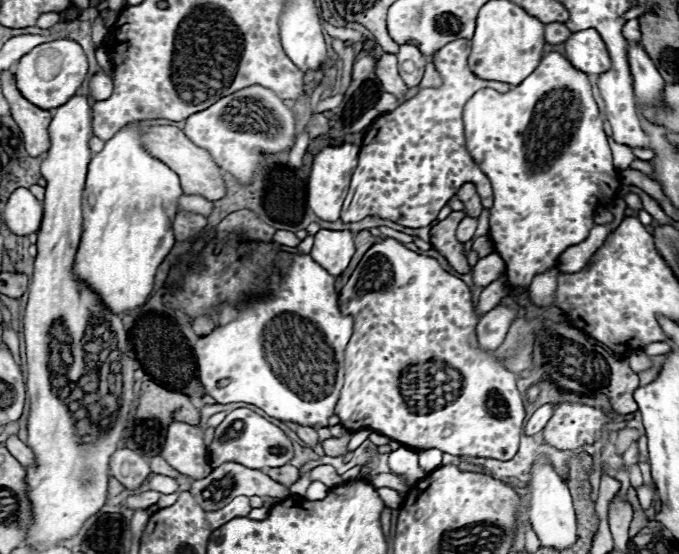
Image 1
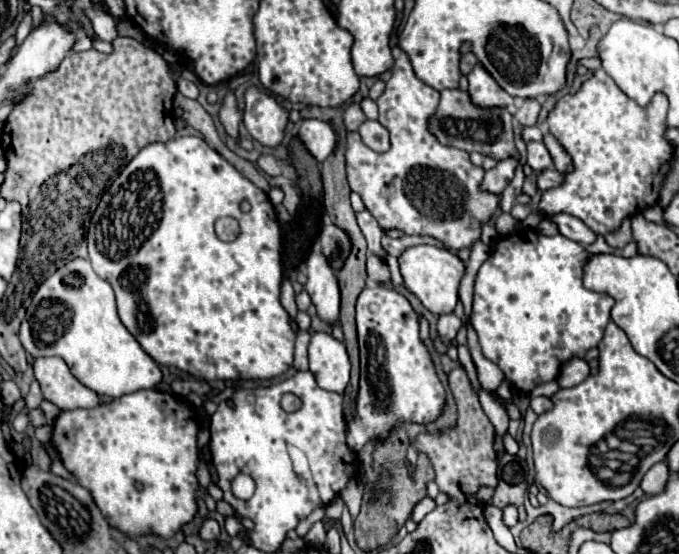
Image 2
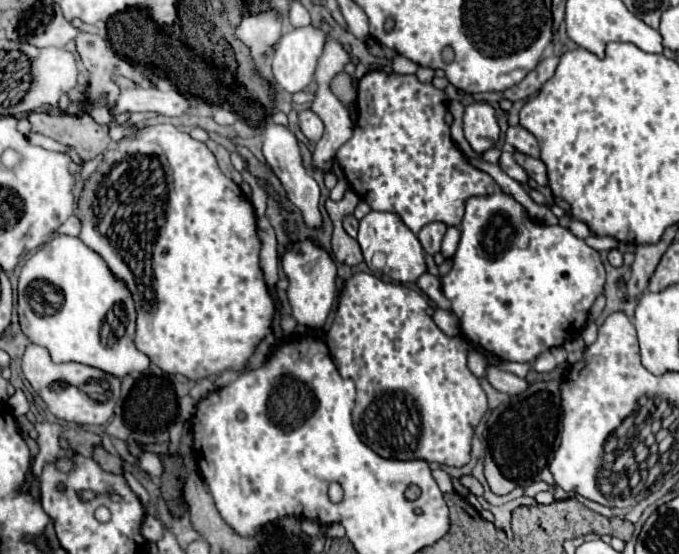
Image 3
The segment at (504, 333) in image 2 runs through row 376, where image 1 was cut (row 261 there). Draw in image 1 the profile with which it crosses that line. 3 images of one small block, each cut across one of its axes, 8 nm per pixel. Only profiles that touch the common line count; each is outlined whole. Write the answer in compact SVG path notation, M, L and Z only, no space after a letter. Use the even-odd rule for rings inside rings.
M548 52L542 56L538 68L518 86L514 86L510 92L506 94L500 94L492 88L482 88L478 90L466 104L464 108L464 128L466 128L466 146L468 146L468 152L470 156L478 162L478 166L482 168L482 172L490 178L492 182L492 188L494 188L494 206L490 208L490 238L496 246L496 252L502 256L502 260L506 260L506 276L510 280L510 284L516 284L516 286L528 286L532 282L532 278L536 274L542 274L546 272L548 268L552 268L558 260L558 256L570 248L570 246L576 246L580 244L590 228L594 226L594 212L598 206L604 206L606 202L612 202L620 190L620 174L618 170L614 168L612 164L612 152L610 152L610 146L608 146L608 136L604 132L604 122L600 118L600 112L598 112L598 106L594 102L594 96L592 96L592 86L588 82L588 76L580 70L576 70L562 54L558 52Z

